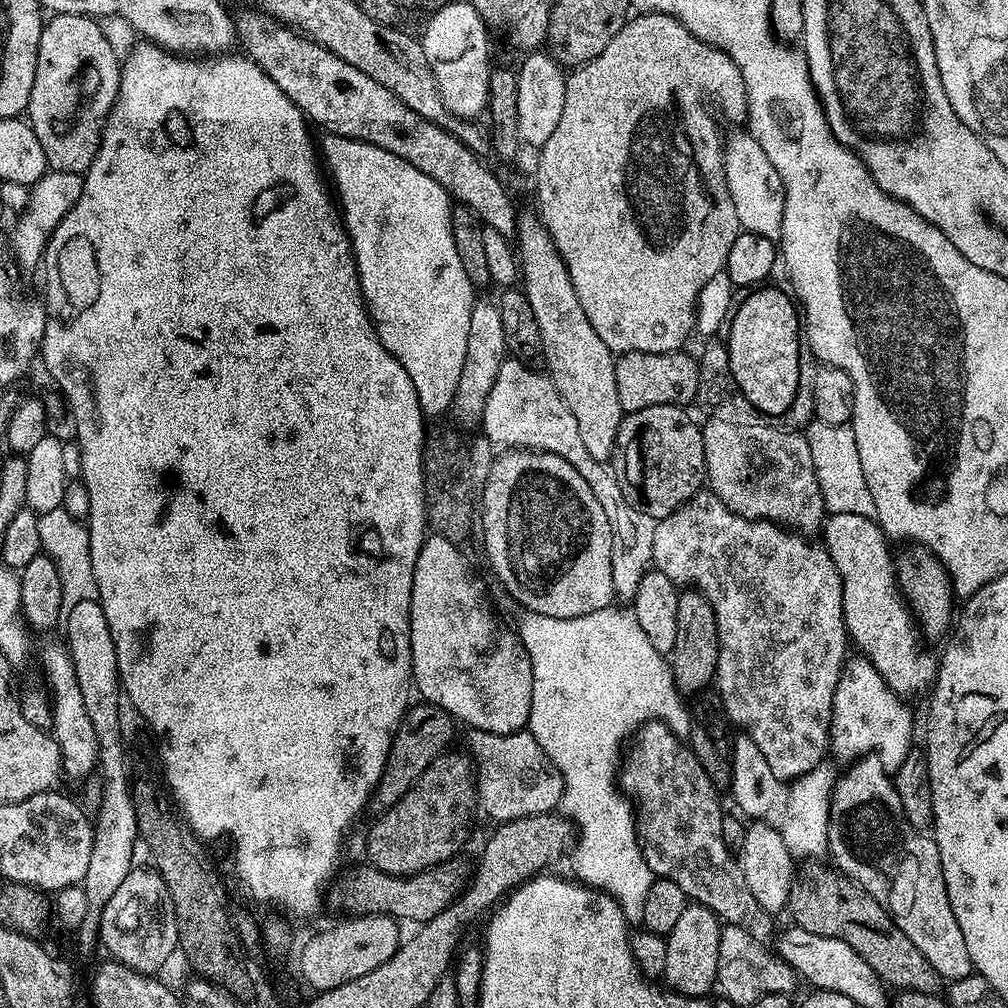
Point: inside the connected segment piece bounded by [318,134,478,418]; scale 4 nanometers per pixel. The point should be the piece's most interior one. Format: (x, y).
(399, 221)

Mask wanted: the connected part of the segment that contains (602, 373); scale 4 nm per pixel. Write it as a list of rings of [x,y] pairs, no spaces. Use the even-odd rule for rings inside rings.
[[[535,211],[519,213],[514,244],[518,249],[522,287],[526,298],[530,298],[531,308],[534,309],[534,318],[538,322],[538,334],[542,334],[542,346],[544,347],[542,360],[543,363],[548,363],[547,375],[552,377],[558,394],[562,394],[566,406],[570,406],[570,414],[574,414],[574,418],[578,421],[582,443],[586,445],[590,458],[601,462],[611,461],[620,421],[626,415],[618,402],[618,382],[614,382],[616,356],[606,346],[606,342],[602,342],[602,338],[598,338],[594,326],[590,326],[590,318],[586,318],[586,310],[582,310],[582,302],[578,302],[578,294],[574,294],[574,282],[570,282],[566,262],[557,250],[554,238],[550,236]]]

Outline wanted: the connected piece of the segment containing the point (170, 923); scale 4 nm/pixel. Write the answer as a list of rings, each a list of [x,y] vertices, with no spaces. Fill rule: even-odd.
[[[133,867],[132,871],[126,874],[126,878],[119,883],[118,890],[111,895],[110,900],[102,910],[99,943],[105,948],[107,955],[124,964],[127,968],[133,968],[136,972],[145,974],[159,973],[159,968],[169,963],[172,952],[178,948],[178,926],[174,918],[174,904],[171,901],[170,891],[166,888],[159,873],[151,867]]]

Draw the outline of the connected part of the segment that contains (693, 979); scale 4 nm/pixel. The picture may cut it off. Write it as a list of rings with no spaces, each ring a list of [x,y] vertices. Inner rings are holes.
[[[695,902],[684,908],[677,925],[666,936],[666,970],[662,978],[671,991],[684,996],[703,996],[715,987],[721,927],[719,917],[708,908]]]

